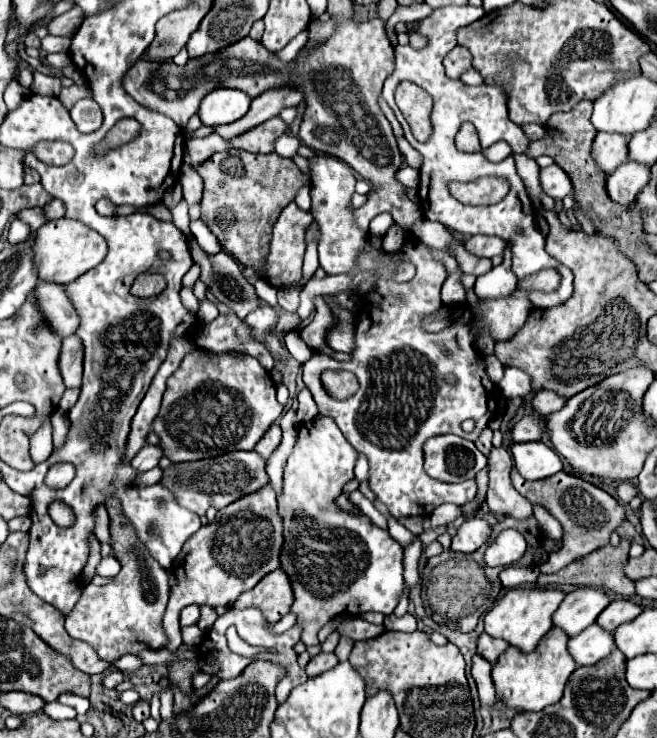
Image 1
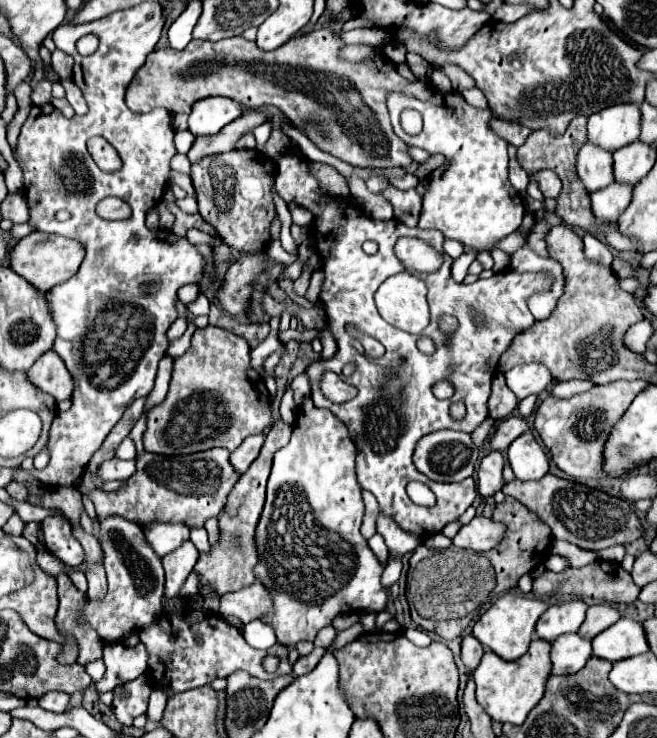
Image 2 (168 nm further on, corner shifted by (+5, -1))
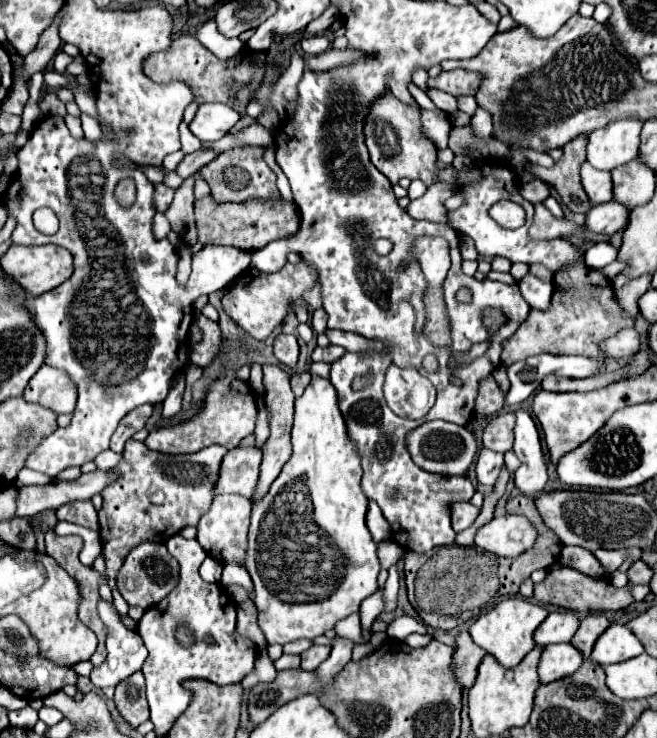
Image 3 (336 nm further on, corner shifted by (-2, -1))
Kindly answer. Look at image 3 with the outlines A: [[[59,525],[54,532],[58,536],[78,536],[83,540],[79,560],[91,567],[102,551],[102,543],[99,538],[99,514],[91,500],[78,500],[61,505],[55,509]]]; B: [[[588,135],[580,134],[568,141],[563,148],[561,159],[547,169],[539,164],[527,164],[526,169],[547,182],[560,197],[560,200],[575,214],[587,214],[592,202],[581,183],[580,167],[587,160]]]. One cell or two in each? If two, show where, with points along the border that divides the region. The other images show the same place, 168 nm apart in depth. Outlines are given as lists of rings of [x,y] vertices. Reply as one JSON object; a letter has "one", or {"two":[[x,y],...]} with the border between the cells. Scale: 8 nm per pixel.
{"A":{"two":[[60,524],[81,525],[98,532]]},"B":"one"}

